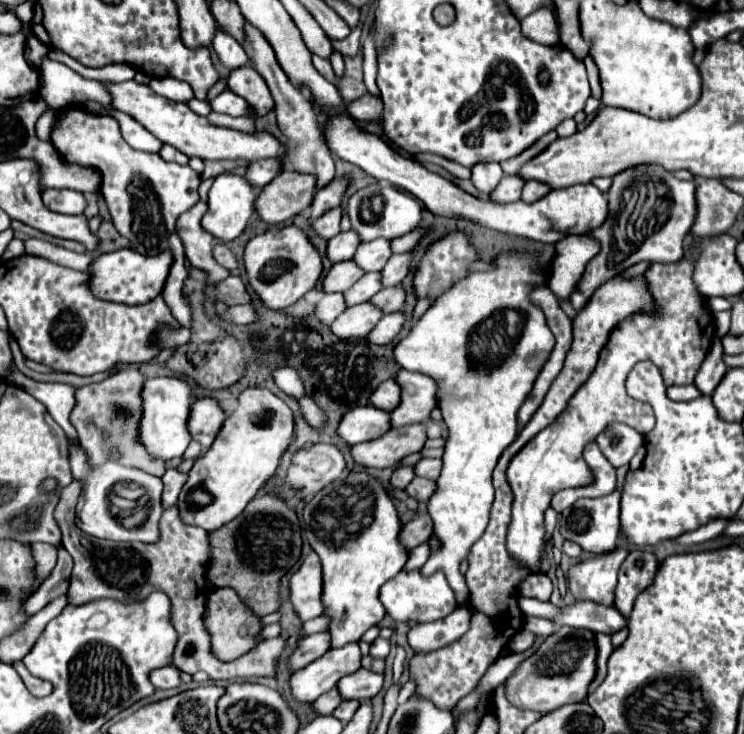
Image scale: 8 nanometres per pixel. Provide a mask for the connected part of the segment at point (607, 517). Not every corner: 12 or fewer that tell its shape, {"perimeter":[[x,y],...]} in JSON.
{"perimeter":[[622,490],[582,498],[560,516],[560,534],[590,554],[618,542]]}

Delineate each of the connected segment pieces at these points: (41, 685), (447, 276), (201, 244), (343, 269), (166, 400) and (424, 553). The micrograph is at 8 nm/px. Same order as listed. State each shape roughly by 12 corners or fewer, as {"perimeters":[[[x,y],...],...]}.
{"perimeters":[[[22,662],[14,668],[34,696],[48,696],[52,684],[32,676]],[[452,232],[434,242],[414,276],[420,298],[438,298],[468,274],[476,250]],[[202,200],[178,218],[186,260],[216,286],[230,276],[214,260],[214,236],[200,226]],[[338,262],[324,278],[324,292],[346,292],[364,272]],[[144,384],[140,440],[156,458],[182,456],[192,440],[192,386]],[[428,542],[412,550],[404,570],[422,568],[430,556]]]}

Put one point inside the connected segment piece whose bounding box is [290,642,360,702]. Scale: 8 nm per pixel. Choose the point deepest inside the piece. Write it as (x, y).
(319, 676)

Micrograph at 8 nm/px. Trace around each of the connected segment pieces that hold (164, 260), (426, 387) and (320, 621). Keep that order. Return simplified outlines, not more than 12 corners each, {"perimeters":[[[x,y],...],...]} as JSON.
{"perimeters":[[[130,248],[92,262],[102,300],[146,304],[162,292],[170,250]],[[400,370],[402,402],[392,426],[428,422],[438,404],[438,384]],[[326,614],[304,622],[302,636],[322,632],[330,624]]]}

